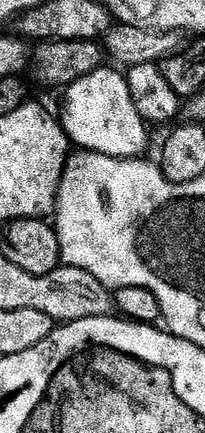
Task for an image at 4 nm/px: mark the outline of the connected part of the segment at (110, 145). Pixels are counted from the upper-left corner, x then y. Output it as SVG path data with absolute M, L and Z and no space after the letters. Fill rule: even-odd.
M101 66L86 74L86 78L78 78L69 84L63 96L64 132L77 149L117 158L136 158L143 153L140 151L148 144L149 129L138 110L134 110L134 98L130 98L128 78L123 71Z

